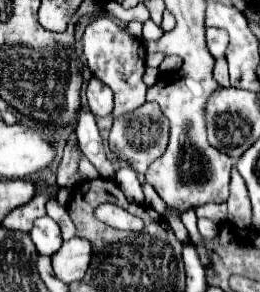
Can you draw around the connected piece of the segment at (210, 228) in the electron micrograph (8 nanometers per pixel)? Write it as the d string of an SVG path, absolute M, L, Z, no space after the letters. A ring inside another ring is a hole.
M199 218L197 226L199 226L199 232L203 238L213 238L213 234L217 234L217 224L207 218Z

